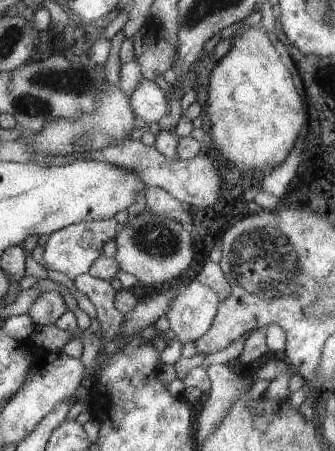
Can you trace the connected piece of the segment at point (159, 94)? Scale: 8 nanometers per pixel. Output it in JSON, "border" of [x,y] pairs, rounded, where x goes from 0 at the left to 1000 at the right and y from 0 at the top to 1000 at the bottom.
{"border":[[[424,173],[421,184],[409,188],[409,197],[391,206],[391,215],[382,220],[400,255],[433,275],[451,277],[481,268],[504,246],[496,206],[460,180],[439,180],[439,175]]]}

